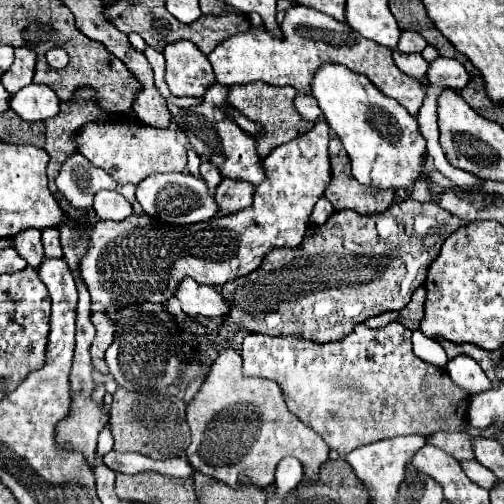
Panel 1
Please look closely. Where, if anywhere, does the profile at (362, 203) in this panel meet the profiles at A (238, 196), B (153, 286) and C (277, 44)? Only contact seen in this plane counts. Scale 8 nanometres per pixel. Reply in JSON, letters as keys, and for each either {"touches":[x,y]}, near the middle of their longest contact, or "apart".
{"A":"apart","B":{"touches":[331,167]},"C":"apart"}

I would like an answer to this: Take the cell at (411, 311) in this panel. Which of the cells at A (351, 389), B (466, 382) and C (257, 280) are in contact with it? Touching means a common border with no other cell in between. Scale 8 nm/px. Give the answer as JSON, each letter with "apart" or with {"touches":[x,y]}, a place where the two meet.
{"A":{"touches":[387,324]},"B":"apart","C":{"touches":[398,309]}}

